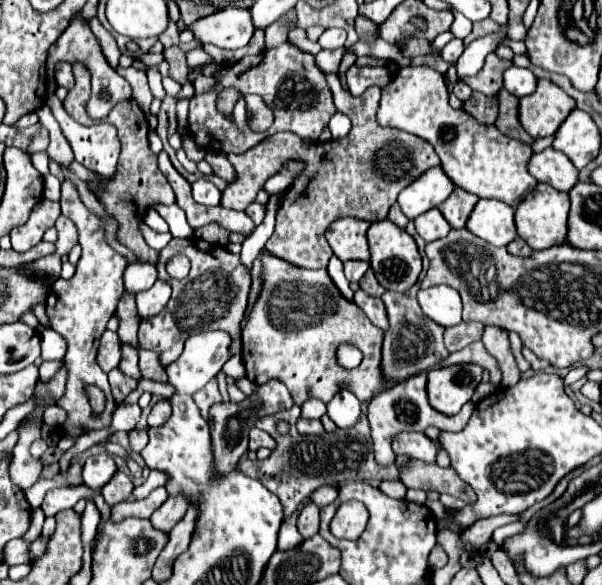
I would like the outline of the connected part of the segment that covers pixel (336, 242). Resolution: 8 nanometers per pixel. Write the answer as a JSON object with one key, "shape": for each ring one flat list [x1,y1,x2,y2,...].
{"shape":[[354,217,334,221,326,231,326,239,334,255,338,255,342,261,348,259,370,261,370,249,366,241,368,227,370,227,368,221,358,221]]}

